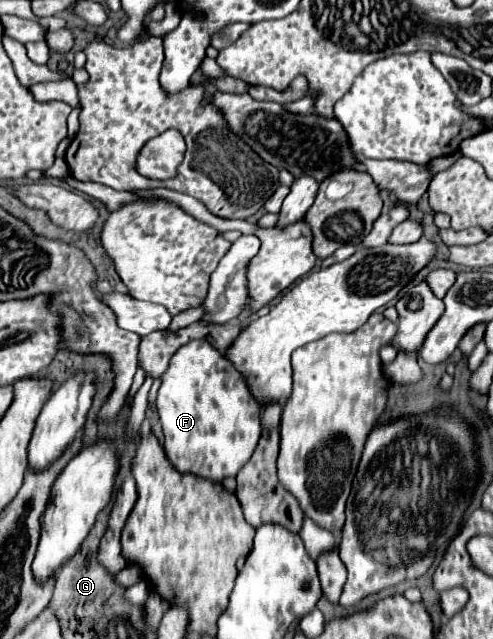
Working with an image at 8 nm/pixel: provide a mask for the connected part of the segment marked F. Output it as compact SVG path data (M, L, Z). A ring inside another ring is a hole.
M206 340L184 344L170 360L158 390L164 450L180 472L196 472L222 482L250 460L260 438L260 404L250 396L244 376Z

